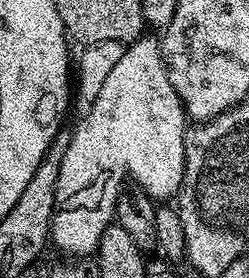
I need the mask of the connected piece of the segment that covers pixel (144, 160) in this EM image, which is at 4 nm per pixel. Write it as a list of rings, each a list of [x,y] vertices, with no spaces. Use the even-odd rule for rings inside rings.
[[[144,34],[124,47],[117,66],[106,76],[105,83],[97,93],[97,102],[88,112],[78,117],[79,125],[69,132],[67,149],[57,174],[55,186],[55,213],[51,216],[52,245],[56,244],[71,258],[87,258],[87,255],[98,249],[103,232],[113,223],[115,203],[125,188],[123,179],[131,175],[136,185],[155,202],[167,202],[178,197],[179,188],[183,184],[185,170],[185,142],[183,137],[189,124],[189,117],[183,111],[183,103],[173,90],[173,82],[169,82],[167,67],[161,54],[161,46],[156,37]]]

